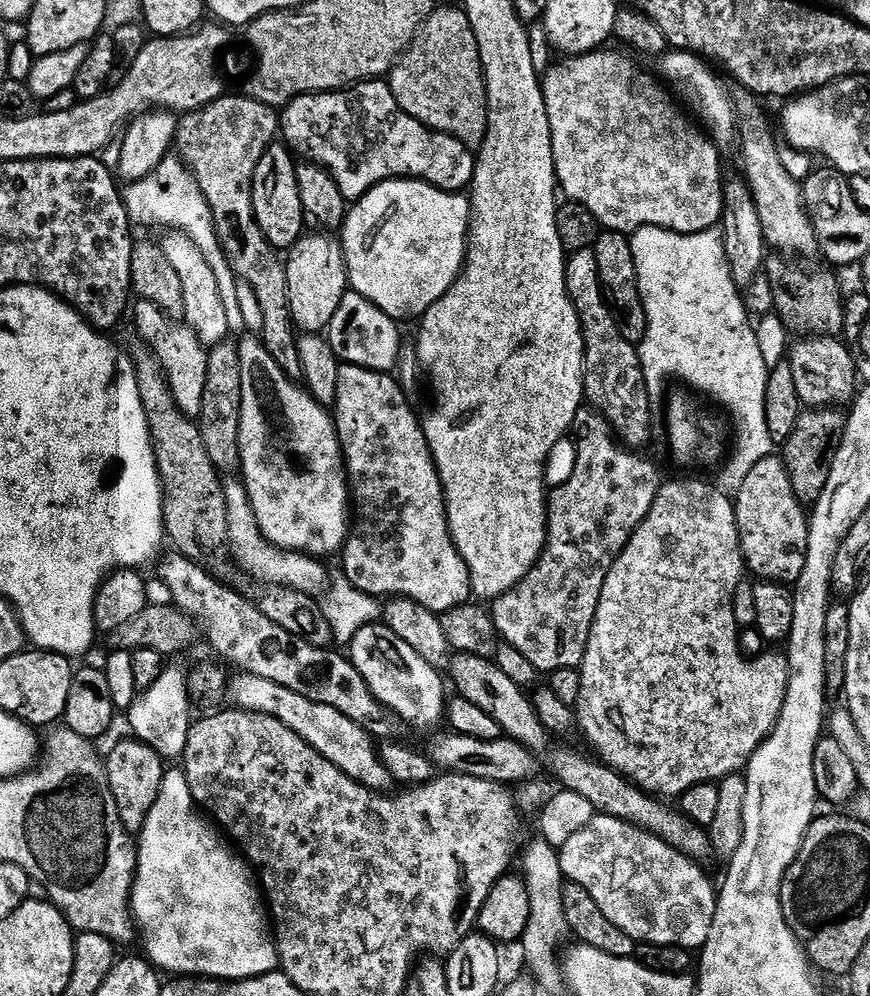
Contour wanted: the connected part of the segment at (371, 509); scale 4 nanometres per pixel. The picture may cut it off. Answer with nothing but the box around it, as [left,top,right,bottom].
[334,363,472,614]

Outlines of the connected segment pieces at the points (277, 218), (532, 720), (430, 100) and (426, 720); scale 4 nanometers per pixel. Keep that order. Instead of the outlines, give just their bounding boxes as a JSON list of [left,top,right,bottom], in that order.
[[252,142,306,250],[450,652,550,754],[390,7,488,142],[350,623,446,724]]

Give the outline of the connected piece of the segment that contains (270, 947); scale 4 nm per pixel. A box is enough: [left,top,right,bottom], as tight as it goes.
[130,766,280,980]

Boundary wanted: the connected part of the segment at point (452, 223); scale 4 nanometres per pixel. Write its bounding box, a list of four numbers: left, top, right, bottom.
[342,178,470,318]

